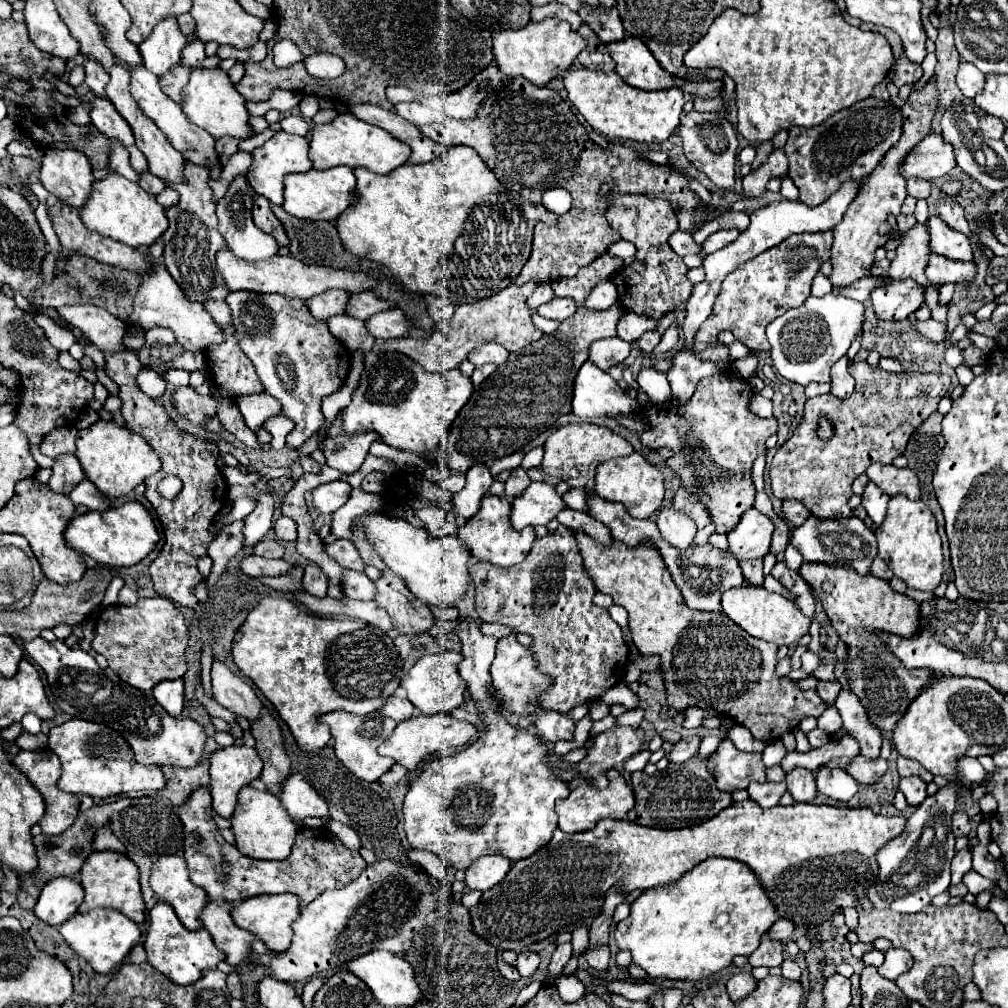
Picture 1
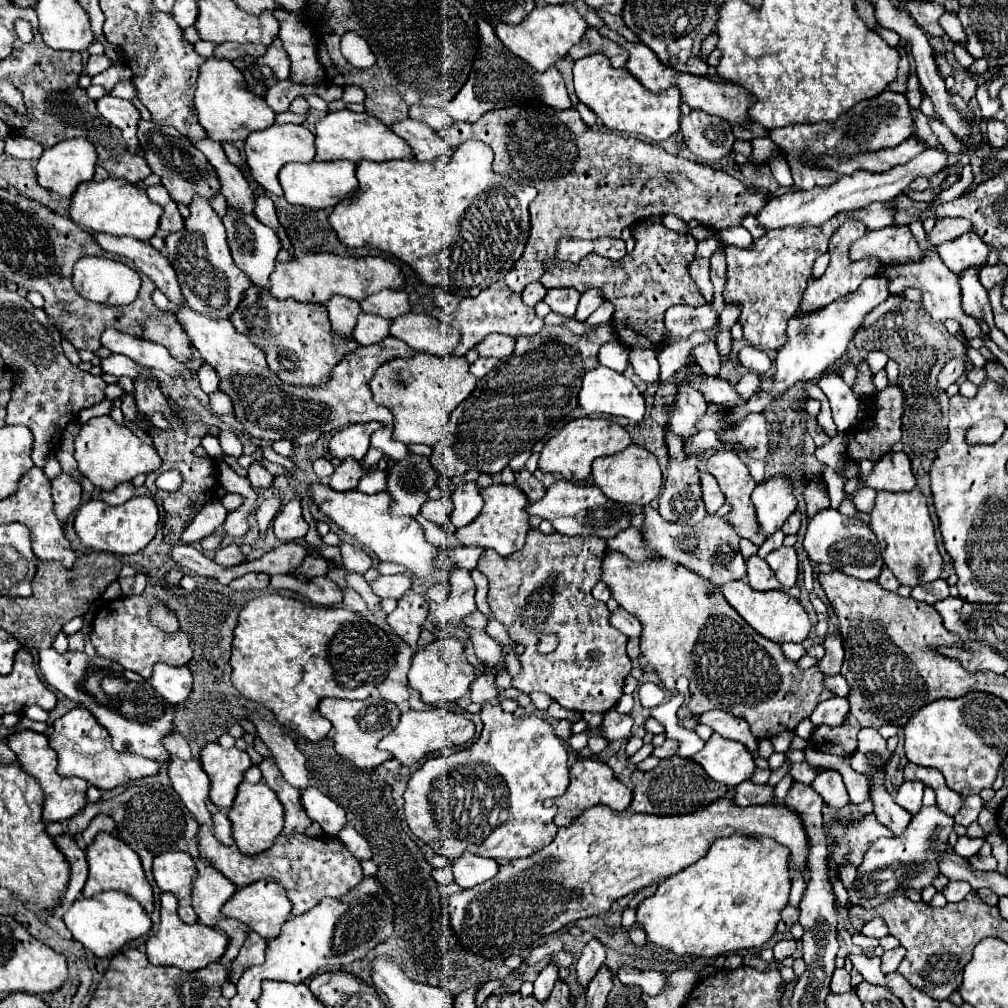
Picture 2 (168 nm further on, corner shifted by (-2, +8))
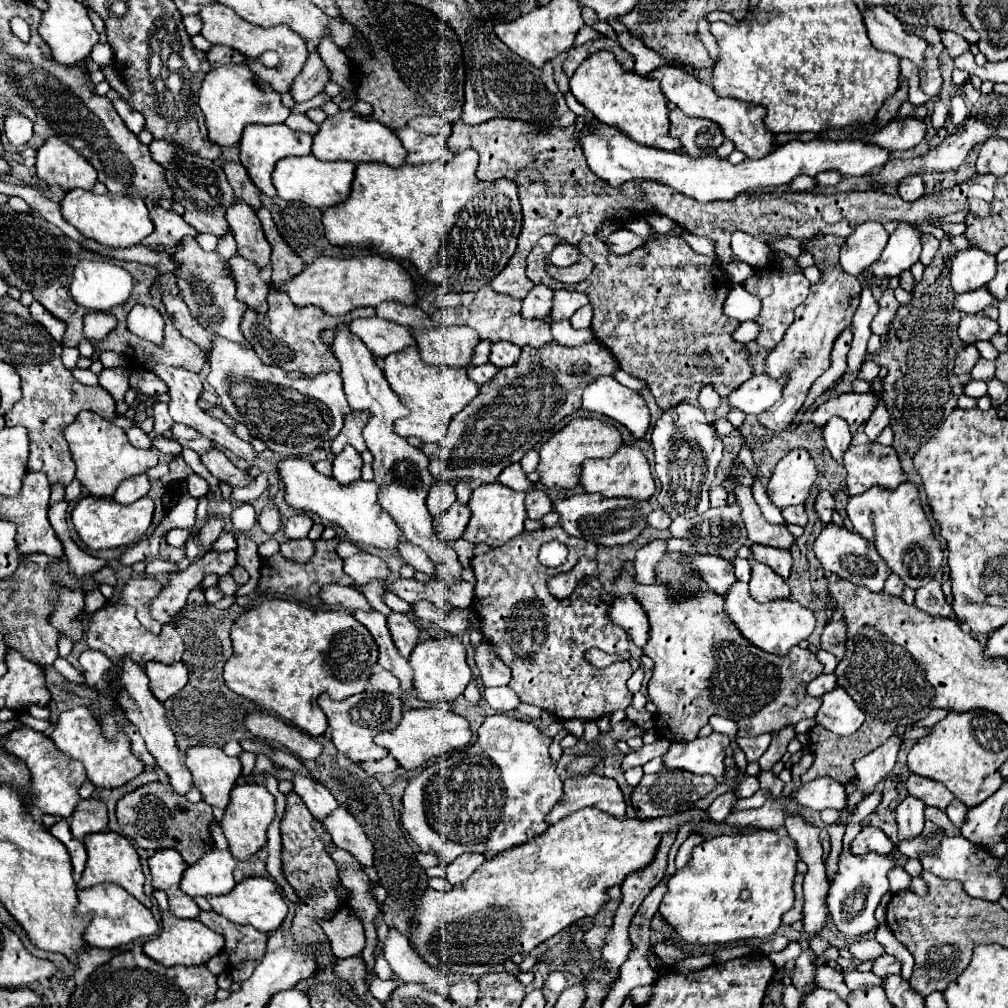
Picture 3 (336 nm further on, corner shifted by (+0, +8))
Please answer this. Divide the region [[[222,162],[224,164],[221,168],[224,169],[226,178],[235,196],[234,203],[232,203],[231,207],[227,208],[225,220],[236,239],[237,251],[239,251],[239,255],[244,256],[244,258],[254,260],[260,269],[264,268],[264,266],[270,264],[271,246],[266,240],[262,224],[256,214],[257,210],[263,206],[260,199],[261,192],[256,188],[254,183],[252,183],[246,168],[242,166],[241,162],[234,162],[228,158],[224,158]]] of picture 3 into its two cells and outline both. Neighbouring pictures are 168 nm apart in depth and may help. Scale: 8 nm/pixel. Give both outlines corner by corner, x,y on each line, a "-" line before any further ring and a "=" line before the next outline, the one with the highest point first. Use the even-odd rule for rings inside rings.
224,158
222,162
224,164
221,168
226,173
226,178
233,189
235,199
244,200
253,210
259,210
263,206
260,199
261,192
250,180
246,168
242,166
241,162
234,162
228,158
=
234,199
225,220
236,239
239,255
254,260
261,269
270,264
271,246
256,212
244,200

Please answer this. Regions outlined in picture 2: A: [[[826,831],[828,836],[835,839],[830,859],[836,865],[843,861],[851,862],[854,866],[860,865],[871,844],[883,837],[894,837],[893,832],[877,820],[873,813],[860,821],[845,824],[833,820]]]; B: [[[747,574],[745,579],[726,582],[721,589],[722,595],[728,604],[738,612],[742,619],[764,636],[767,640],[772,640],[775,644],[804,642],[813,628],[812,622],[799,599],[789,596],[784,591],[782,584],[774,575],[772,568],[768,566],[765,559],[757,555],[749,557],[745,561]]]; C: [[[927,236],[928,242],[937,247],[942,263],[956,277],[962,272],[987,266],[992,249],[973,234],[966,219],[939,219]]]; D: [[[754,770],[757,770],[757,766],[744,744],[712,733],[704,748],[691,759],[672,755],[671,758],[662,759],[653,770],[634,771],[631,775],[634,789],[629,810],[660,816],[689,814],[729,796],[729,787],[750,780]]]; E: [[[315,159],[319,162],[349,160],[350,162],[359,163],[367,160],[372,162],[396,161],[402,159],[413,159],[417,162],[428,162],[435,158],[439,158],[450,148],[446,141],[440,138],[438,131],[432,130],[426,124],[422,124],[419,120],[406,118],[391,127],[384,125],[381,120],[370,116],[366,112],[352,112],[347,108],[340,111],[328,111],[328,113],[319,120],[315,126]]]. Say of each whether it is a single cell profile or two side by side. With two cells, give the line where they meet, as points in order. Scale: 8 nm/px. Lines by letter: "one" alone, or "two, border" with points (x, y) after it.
A: one
B: two, border (744, 580), (758, 590), (783, 590)
C: two, border (971, 232), (962, 233), (955, 239), (943, 242), (937, 247)
D: two, border (691, 759), (712, 779), (728, 787)
E: two, border (391, 127), (411, 149), (411, 158)

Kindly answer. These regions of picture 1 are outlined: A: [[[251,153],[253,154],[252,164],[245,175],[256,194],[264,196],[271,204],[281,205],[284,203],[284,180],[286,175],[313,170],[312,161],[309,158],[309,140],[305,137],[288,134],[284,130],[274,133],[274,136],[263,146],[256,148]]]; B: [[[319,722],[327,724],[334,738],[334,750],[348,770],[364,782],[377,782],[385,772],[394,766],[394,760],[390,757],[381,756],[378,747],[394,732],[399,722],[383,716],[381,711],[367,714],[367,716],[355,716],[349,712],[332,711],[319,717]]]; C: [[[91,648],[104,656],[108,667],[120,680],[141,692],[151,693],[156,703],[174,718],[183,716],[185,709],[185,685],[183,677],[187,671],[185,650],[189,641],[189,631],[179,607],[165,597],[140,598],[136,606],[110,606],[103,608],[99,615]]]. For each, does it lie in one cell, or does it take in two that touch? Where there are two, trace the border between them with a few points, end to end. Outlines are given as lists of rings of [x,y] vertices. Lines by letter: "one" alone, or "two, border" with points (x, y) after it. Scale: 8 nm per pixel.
A: one
B: one
C: two, border (182, 679), (164, 679), (151, 692)

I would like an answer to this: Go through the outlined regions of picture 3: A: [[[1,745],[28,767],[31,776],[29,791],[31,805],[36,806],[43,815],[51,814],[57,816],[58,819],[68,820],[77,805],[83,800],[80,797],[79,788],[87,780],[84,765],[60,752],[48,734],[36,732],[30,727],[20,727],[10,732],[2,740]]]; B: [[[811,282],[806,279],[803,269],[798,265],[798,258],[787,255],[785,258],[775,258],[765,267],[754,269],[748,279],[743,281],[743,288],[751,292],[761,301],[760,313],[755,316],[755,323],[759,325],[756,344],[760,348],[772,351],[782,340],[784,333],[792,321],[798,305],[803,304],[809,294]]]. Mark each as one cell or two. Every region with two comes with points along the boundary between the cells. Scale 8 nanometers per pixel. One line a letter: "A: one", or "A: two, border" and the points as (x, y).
A: one
B: one

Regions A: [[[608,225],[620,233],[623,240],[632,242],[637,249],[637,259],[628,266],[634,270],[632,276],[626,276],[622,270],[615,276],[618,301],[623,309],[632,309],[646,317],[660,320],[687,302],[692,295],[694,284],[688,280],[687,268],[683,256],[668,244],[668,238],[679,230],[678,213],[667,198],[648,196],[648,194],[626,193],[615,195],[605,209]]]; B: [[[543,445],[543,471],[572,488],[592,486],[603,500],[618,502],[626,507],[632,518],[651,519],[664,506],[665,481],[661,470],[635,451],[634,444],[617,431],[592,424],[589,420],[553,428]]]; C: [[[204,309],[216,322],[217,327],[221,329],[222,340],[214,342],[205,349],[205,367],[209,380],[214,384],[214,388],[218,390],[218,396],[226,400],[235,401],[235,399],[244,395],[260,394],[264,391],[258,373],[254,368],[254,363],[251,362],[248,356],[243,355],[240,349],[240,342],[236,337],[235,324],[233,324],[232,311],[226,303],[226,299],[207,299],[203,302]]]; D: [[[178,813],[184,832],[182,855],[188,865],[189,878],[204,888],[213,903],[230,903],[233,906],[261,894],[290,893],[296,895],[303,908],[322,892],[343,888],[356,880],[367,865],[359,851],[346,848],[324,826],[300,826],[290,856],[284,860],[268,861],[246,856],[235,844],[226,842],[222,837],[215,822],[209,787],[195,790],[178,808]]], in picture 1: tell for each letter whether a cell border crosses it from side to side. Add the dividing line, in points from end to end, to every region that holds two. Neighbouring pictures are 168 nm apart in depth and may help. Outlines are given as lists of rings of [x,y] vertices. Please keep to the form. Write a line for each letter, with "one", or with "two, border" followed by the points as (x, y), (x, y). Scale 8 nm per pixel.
A: one
B: two, border (635, 451), (627, 455), (611, 457), (602, 461), (596, 467), (592, 485)
C: one
D: one

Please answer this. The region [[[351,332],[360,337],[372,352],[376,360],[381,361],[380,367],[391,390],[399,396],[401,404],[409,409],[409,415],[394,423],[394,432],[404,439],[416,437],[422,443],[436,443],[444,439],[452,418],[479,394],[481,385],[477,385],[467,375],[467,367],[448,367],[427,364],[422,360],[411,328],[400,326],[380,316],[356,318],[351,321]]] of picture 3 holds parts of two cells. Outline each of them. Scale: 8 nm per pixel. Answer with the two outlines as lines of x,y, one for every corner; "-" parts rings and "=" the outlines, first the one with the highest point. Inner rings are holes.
380,316
356,318
351,321
350,329
363,340
378,361
403,348
417,346
411,328
389,322
=
417,346
403,348
400,352
389,354
381,360
380,367
391,390
399,396
401,404
409,409
409,415
394,423
394,432
404,439
416,437
422,443
436,443
444,439
452,418
479,394
481,385
477,385
467,375
467,367
448,367
427,364
422,360

